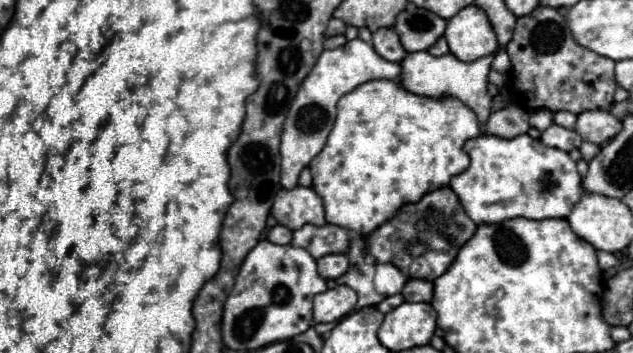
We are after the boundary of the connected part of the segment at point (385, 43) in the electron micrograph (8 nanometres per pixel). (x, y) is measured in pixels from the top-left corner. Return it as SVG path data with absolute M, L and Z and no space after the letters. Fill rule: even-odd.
M379 28L373 32L373 48L381 58L389 62L401 62L407 54L393 28Z

